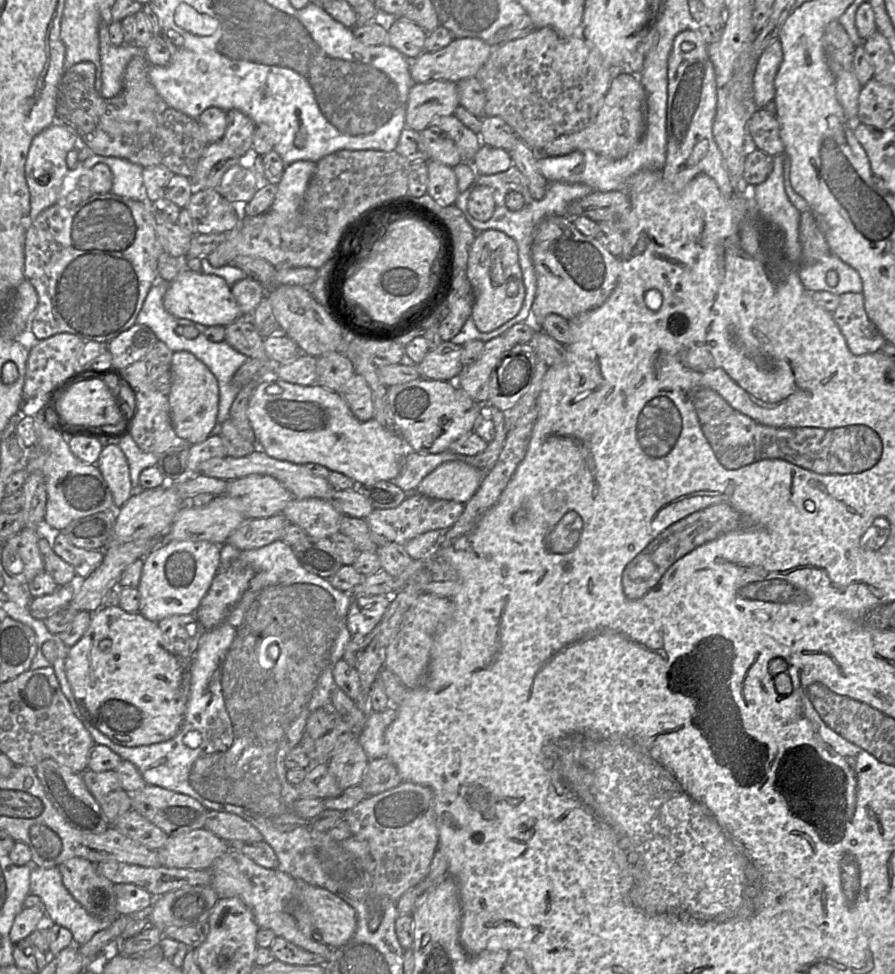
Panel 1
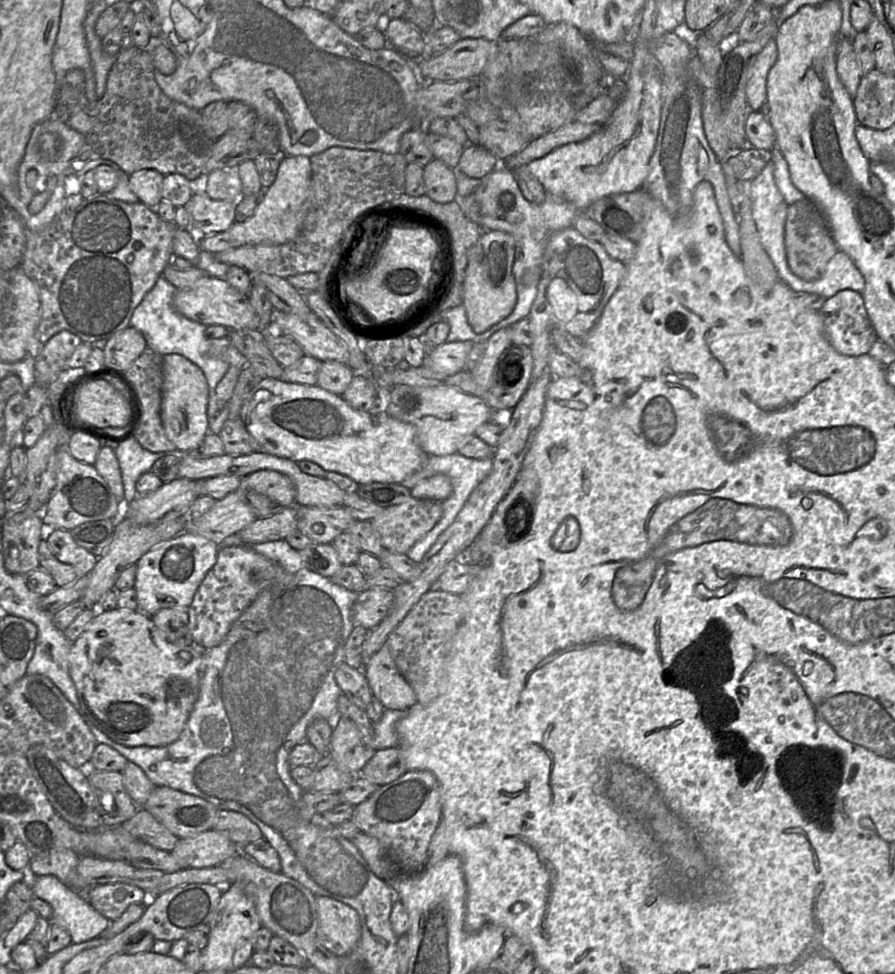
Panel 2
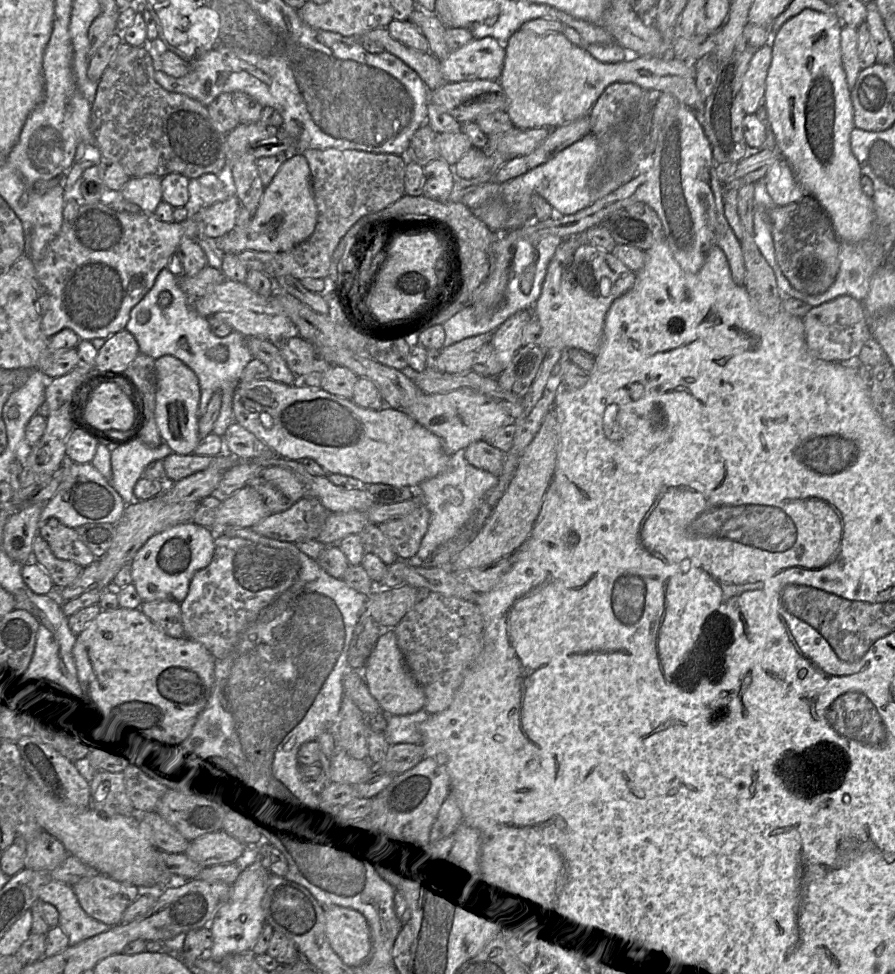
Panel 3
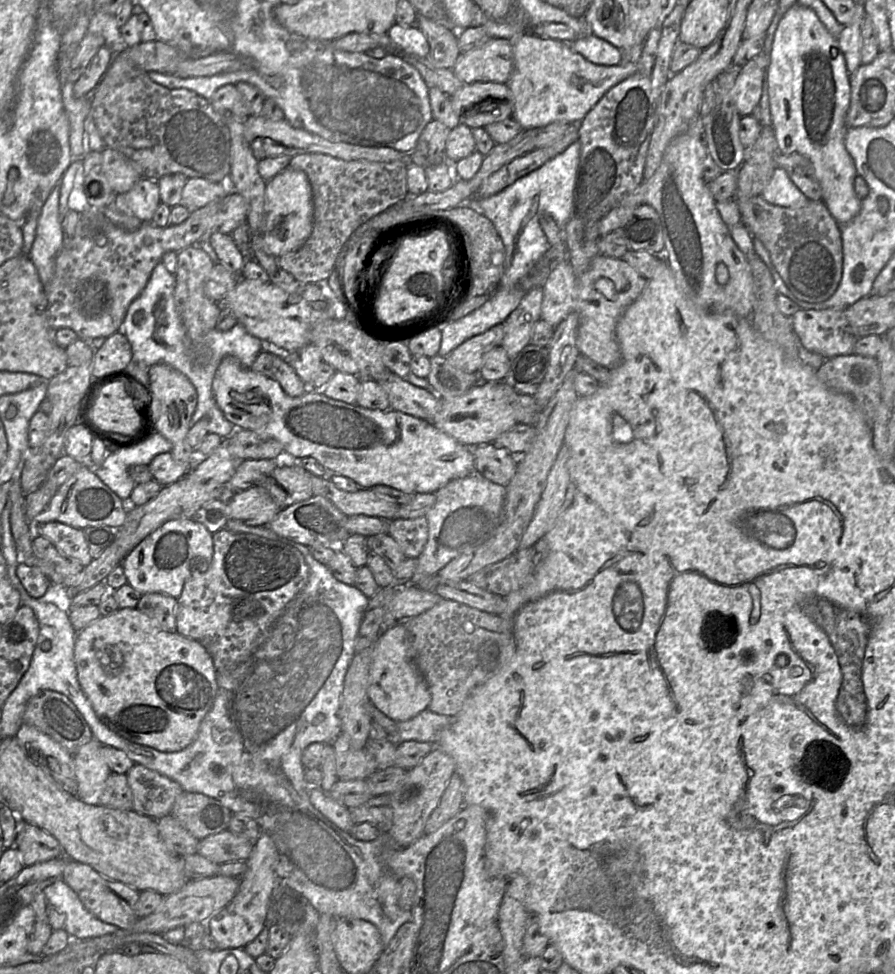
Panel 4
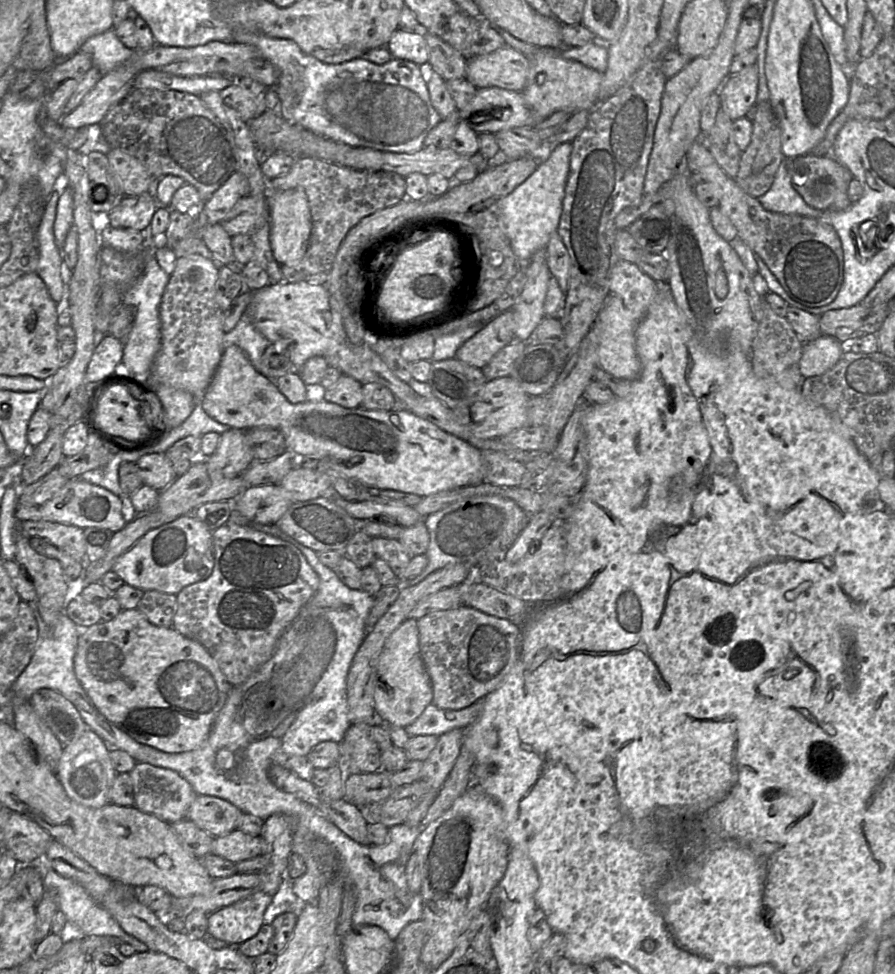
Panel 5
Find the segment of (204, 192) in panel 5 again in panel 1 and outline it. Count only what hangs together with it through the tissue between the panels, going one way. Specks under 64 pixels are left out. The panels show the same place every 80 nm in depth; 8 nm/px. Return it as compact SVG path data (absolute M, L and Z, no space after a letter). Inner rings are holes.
M143 52L132 57L124 72L123 88L113 98L103 98L95 89L96 68L93 63L73 65L64 72L59 85L57 120L79 137L80 144L85 143L96 155L125 159L143 168L165 166L176 175L192 178L208 142L197 119L171 108L160 97L149 78L150 65Z

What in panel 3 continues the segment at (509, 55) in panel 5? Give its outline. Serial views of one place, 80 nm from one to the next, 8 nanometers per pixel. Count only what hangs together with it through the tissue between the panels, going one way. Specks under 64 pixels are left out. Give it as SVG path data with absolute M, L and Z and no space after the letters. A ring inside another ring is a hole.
M492 37L472 39L440 61L441 72L446 83L499 80L505 55L504 44Z

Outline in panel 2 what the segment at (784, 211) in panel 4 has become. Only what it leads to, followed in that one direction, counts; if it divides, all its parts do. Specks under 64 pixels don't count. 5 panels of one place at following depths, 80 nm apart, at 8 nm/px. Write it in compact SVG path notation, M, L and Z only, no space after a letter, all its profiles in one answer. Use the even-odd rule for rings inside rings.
M808 198L788 206L784 242L791 272L805 281L821 278L829 261L839 251L825 217L818 206Z

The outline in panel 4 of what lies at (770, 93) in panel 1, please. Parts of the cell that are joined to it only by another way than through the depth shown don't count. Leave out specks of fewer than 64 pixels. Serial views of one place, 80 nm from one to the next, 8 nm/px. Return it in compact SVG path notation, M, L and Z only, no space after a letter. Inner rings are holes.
M761 52L739 72L732 89L732 97L741 116L751 115L759 104L768 64L769 55Z

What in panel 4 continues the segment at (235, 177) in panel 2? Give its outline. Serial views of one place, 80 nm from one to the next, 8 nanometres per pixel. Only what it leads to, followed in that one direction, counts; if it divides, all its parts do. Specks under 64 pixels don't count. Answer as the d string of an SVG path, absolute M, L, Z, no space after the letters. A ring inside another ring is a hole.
M188 178L183 191L180 205L190 213L217 200L223 200L231 192L235 192L227 181L214 183L203 178Z

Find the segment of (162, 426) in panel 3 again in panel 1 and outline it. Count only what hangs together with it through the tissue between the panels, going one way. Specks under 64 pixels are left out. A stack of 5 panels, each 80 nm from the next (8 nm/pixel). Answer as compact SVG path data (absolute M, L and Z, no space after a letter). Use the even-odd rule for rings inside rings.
M187 351L174 352L171 362L171 390L169 394L170 415L177 436L187 440L190 445L198 444L210 436L217 423L219 407L219 386L216 377L196 356Z

